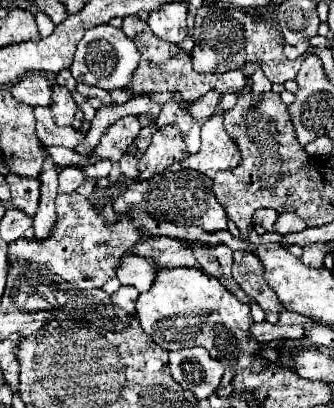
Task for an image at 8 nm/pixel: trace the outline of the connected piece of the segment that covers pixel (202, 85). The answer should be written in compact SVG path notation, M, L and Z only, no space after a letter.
M127 16L123 18L121 30L135 42L137 50L141 52L141 62L133 72L133 80L127 86L135 94L145 94L145 92L167 92L167 90L177 90L183 94L187 102L195 102L199 96L203 96L209 90L219 90L219 92L241 92L245 86L245 76L239 70L225 72L225 74L199 74L191 66L191 56L185 54L179 46L169 44L155 36L149 28L149 24L137 16Z

